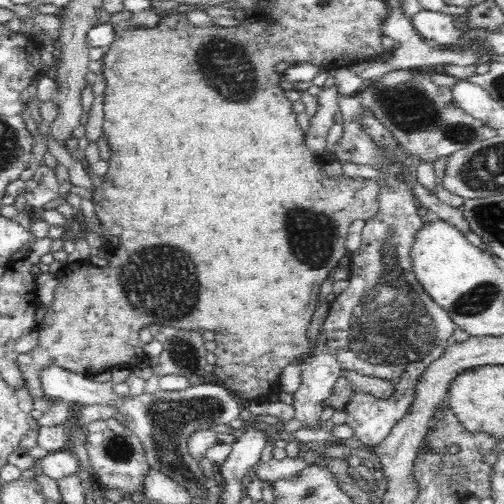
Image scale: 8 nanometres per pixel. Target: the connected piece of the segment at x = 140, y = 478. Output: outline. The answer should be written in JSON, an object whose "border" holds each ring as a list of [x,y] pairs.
{"border":[[[96,419],[86,427],[85,448],[100,488],[108,490],[118,488],[125,495],[141,491],[150,468],[145,457],[145,448],[136,434],[120,421],[108,422],[106,419]]]}

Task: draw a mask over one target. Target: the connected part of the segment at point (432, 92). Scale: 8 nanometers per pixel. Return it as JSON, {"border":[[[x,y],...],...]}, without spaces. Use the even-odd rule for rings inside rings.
{"border":[[[416,66],[389,72],[388,75],[367,82],[358,91],[363,100],[361,104],[371,108],[373,114],[392,131],[396,140],[418,156],[421,163],[436,162],[438,158],[449,157],[472,141],[488,140],[500,134],[467,114],[454,102],[451,88],[439,88],[429,75],[421,74]]]}

